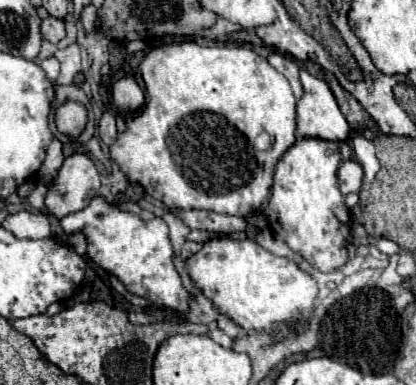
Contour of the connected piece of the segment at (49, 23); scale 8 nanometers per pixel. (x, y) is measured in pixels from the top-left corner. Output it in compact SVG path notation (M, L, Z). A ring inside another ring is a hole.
M52 16L42 20L42 38L46 38L52 44L58 44L64 36L66 36L64 20L58 20L58 18L52 18Z

